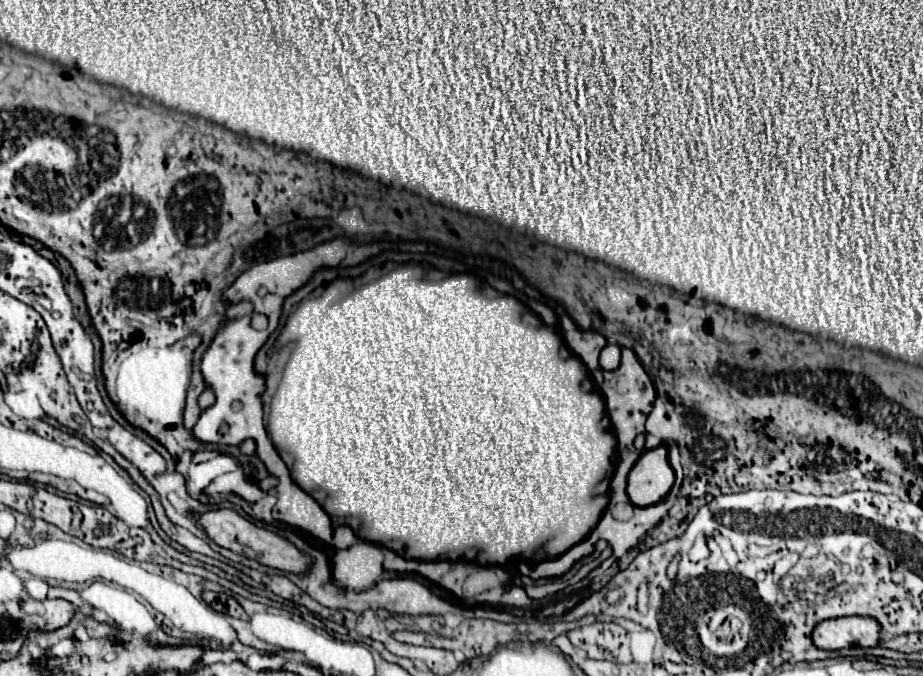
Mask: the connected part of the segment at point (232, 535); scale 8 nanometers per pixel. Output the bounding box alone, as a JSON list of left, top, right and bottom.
[194,509,310,573]

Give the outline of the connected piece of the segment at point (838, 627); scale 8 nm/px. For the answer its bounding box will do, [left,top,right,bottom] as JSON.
[812,617,880,651]

